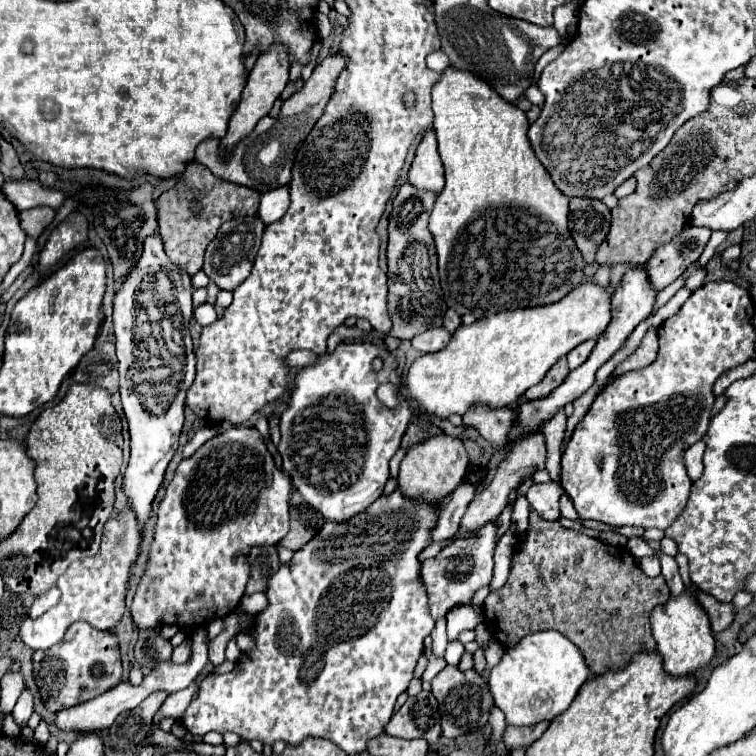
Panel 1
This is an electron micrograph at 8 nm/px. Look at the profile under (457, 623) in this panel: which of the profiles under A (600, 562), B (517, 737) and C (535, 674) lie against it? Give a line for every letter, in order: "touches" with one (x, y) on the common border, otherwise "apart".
A: touches (482, 614)
B: apart
C: apart

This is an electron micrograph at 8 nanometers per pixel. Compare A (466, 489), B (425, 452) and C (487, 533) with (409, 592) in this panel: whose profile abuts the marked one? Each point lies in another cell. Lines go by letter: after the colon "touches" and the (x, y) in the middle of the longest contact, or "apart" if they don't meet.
A: touches (435, 526)
B: touches (414, 499)
C: touches (426, 592)

